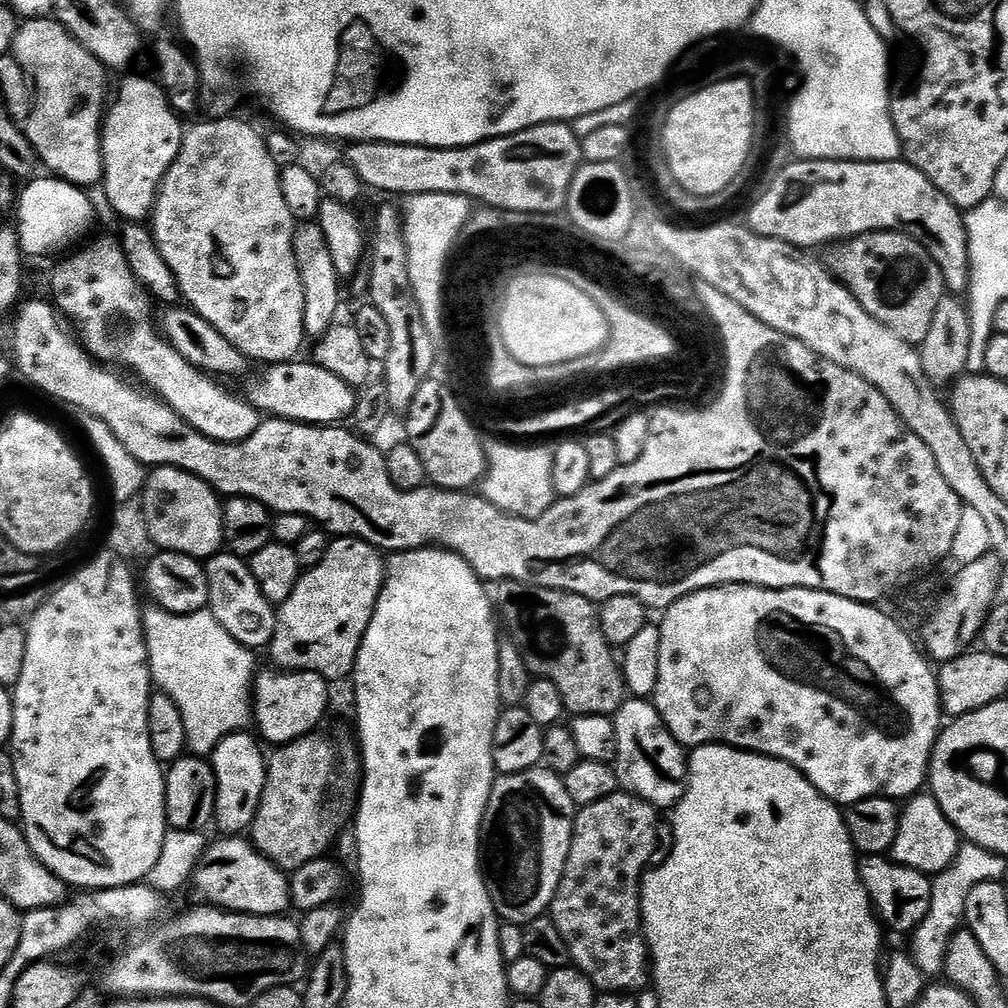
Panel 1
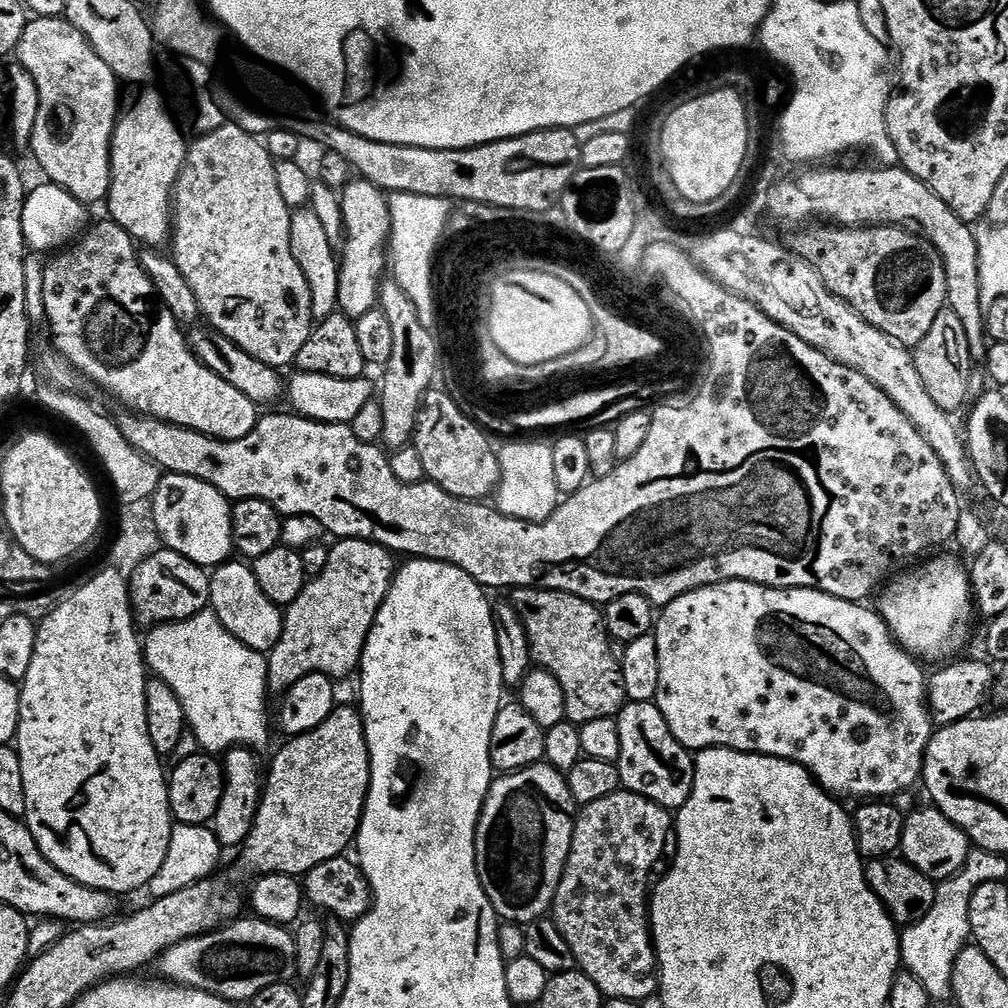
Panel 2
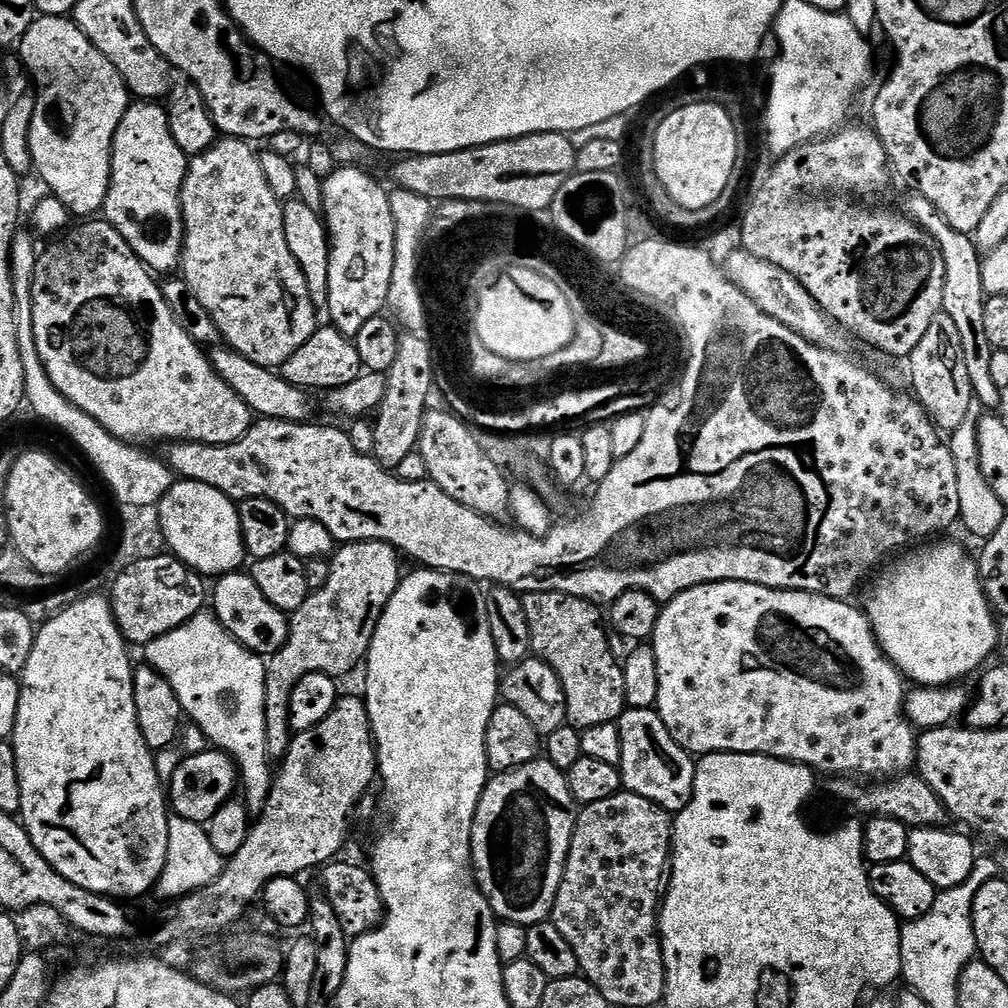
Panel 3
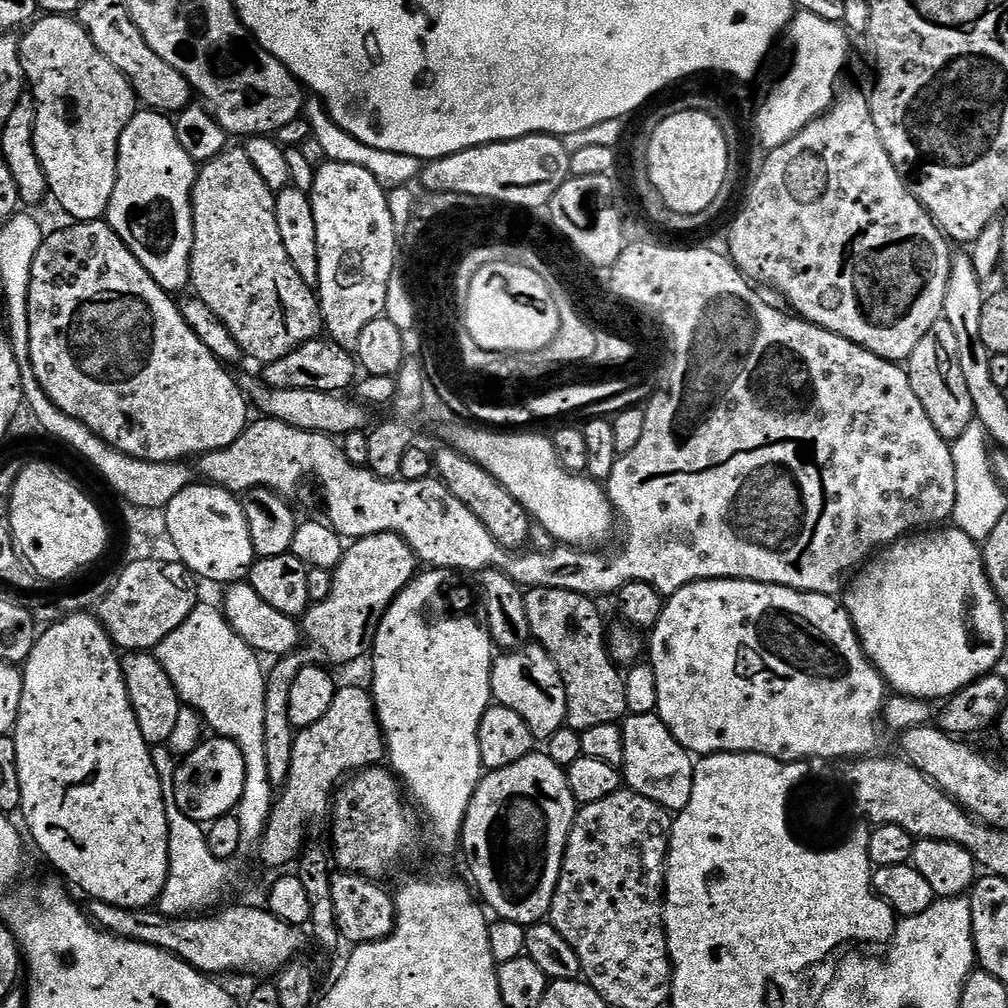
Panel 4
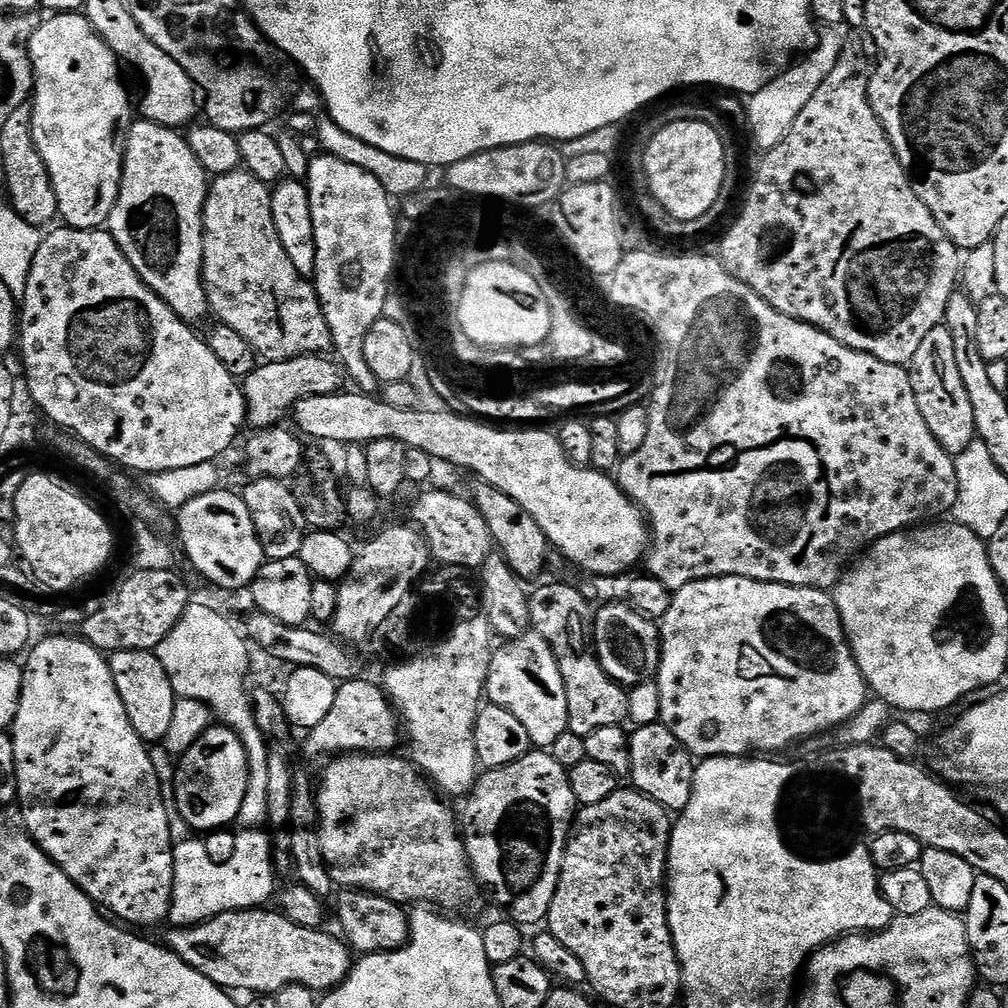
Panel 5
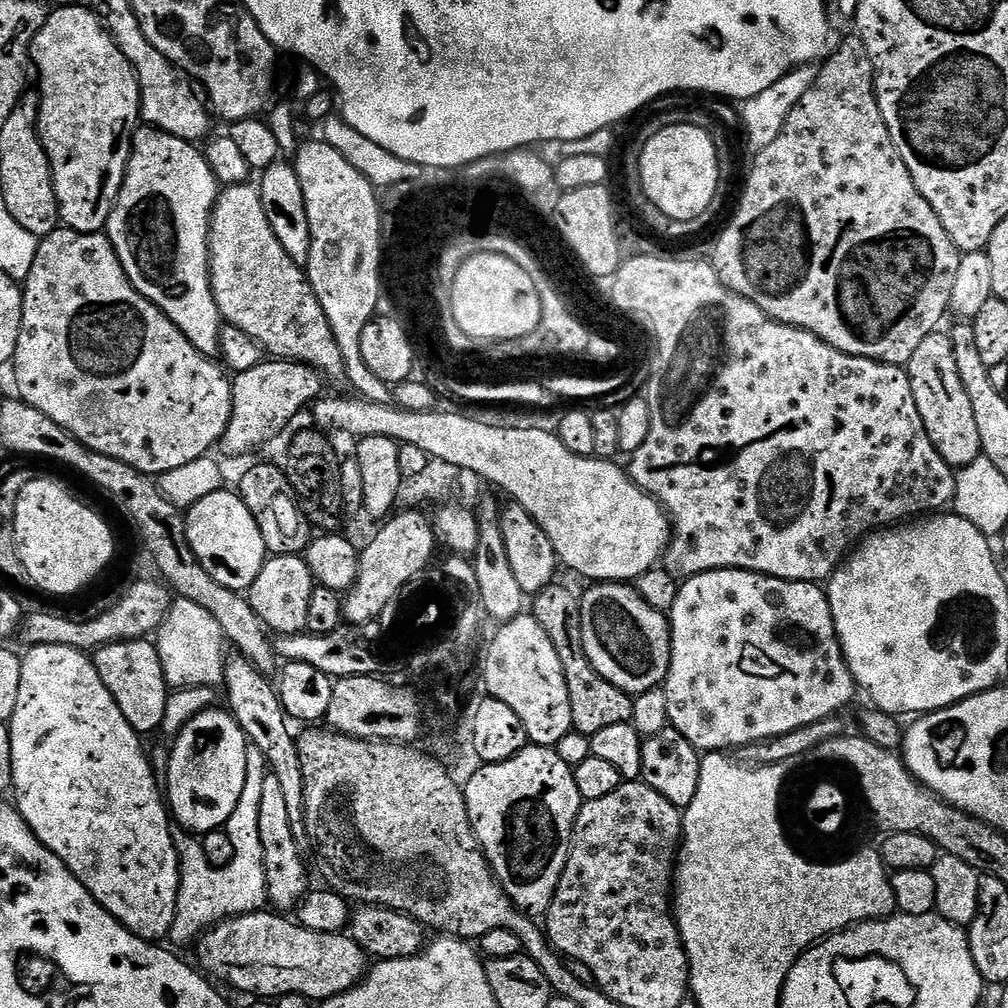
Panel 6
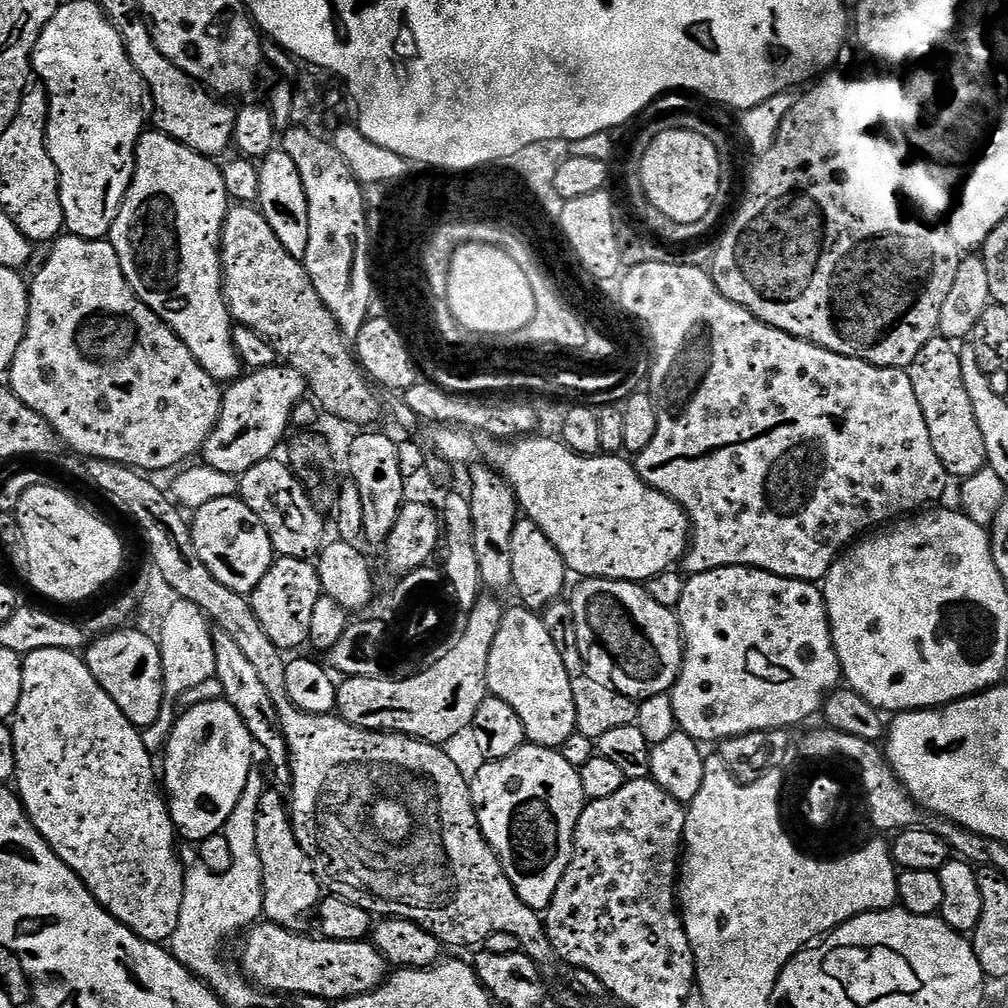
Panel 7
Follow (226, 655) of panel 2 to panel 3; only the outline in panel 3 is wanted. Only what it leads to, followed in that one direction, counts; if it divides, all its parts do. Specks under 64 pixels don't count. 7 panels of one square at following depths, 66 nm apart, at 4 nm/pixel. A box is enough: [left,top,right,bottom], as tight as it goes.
[143,611,274,814]

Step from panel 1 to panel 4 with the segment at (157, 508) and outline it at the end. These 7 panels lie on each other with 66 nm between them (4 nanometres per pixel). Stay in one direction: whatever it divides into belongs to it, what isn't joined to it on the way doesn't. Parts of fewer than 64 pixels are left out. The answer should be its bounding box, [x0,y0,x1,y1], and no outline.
[164,482,258,586]

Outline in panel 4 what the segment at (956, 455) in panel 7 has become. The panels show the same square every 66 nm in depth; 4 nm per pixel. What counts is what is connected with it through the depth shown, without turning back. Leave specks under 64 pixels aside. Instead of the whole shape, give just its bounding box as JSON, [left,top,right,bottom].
[906,318,976,442]

